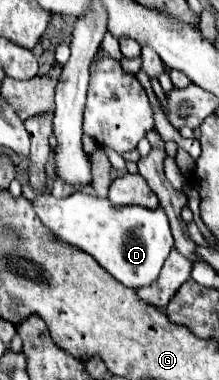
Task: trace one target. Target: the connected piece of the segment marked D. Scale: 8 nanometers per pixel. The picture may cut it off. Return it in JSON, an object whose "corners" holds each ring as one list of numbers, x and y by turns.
{"corners":[[38,192,32,200,32,206,42,224,48,226,60,242,84,250,120,284,130,288,140,288,154,282,174,246,162,206,156,210,140,206,114,206,108,198,94,198,88,194,54,198,50,192]]}

